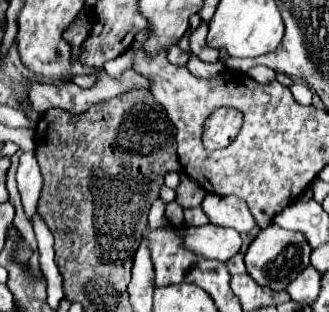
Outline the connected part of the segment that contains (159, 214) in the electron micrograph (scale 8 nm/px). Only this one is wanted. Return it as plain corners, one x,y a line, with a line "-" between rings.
158,198
158,202
154,202
154,206
150,208
150,216
148,216
148,222
150,222
150,228
158,228
162,224
166,224
165,208
167,203
161,198

